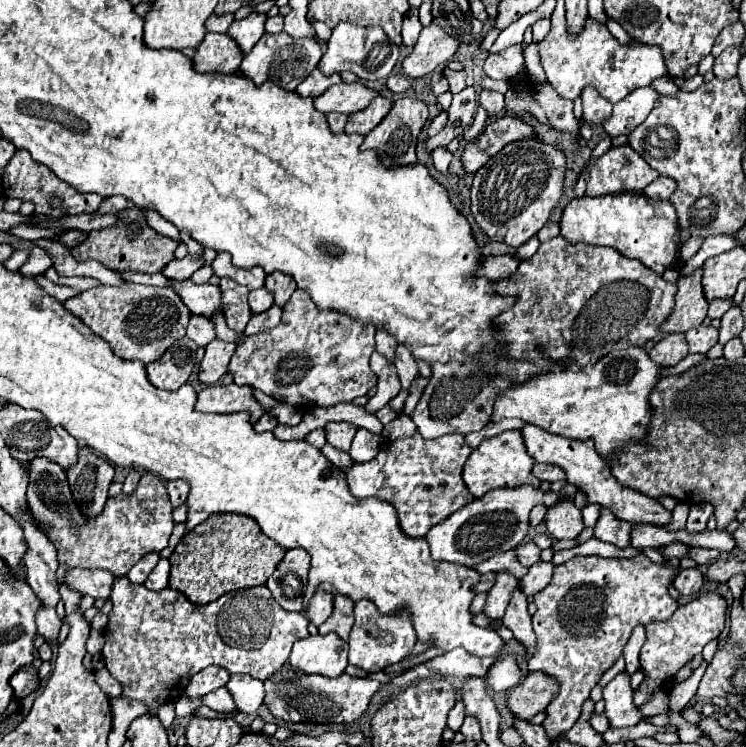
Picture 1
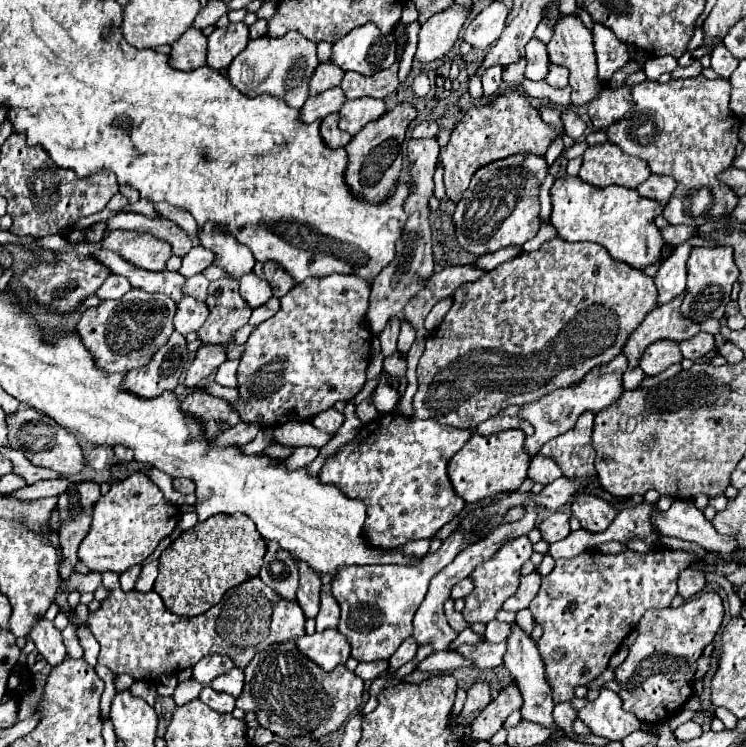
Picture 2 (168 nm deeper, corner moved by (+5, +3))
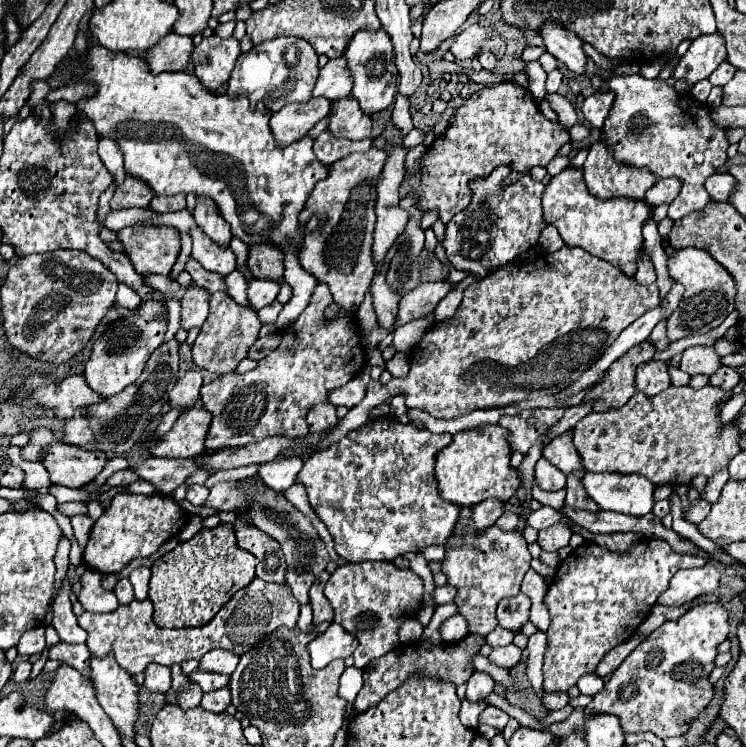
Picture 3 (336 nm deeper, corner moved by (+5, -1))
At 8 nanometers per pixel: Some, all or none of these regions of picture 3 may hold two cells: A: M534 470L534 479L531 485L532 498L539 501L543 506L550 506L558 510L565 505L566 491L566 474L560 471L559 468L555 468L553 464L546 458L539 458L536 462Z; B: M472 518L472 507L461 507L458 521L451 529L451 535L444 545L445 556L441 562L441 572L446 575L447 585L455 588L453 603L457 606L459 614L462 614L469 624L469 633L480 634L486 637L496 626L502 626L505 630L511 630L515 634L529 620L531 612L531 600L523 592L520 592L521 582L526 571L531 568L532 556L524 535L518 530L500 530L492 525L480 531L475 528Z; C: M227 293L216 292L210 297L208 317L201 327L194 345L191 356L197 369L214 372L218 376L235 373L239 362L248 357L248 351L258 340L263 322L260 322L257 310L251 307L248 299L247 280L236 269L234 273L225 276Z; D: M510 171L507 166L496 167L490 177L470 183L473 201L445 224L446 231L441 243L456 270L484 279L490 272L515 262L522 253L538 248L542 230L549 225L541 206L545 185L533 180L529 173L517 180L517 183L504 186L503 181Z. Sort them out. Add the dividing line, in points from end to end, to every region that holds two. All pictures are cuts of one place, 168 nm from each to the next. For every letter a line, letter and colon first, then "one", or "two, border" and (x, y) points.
A: two, border (535, 478), (537, 484), (546, 491), (554, 491), (564, 487)
B: two, border (520, 592), (503, 597), (497, 602), (495, 614), (498, 625)
C: two, border (227, 292), (237, 303), (251, 308)
D: one

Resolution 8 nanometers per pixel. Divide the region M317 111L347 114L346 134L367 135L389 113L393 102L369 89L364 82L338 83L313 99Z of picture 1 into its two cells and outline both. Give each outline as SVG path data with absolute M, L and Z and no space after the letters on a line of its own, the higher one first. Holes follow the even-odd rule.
M364 82L338 83L329 87L325 93L313 99L313 105L317 111L325 114L331 112L352 115L362 111L371 104L374 97L378 97L374 89L369 89Z
M374 97L371 104L367 105L362 111L348 115L347 124L344 132L346 134L367 135L379 122L389 113L393 102L385 97Z

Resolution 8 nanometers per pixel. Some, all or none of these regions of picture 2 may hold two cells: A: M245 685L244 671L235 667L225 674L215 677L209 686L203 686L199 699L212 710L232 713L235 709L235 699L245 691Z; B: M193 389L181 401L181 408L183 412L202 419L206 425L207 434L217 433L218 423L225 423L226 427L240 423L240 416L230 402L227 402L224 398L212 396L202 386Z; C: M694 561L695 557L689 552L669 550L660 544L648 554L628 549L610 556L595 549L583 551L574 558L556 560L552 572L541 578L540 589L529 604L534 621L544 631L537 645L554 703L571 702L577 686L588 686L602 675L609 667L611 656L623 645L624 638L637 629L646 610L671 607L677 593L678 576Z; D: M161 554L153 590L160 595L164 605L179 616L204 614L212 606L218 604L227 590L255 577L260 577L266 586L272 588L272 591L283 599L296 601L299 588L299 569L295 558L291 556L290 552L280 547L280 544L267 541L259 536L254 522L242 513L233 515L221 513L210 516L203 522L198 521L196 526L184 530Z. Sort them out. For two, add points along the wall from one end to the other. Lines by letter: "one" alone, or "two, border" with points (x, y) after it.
A: two, border (209, 685), (218, 691), (229, 693), (234, 699)
B: one
C: one
D: two, border (267, 541), (266, 551), (258, 572), (259, 576)

